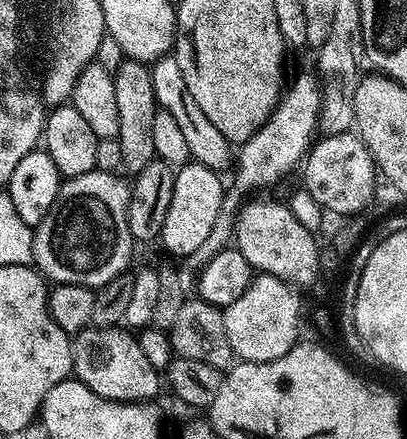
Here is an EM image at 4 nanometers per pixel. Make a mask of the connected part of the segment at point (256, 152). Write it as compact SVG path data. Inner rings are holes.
M302 74L294 83L291 81L277 108L270 113L269 120L248 141L241 143L239 150L242 151L239 154L237 151L236 169L233 171L236 189L262 190L306 156L316 136L321 109L320 90L314 84L315 75L311 74Z

